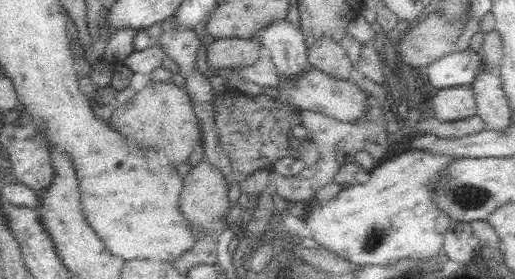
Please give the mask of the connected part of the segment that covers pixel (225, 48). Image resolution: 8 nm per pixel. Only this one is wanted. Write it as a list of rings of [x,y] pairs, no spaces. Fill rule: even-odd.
[[[219,37],[206,46],[207,63],[213,69],[225,65],[253,65],[263,47],[254,37]]]

